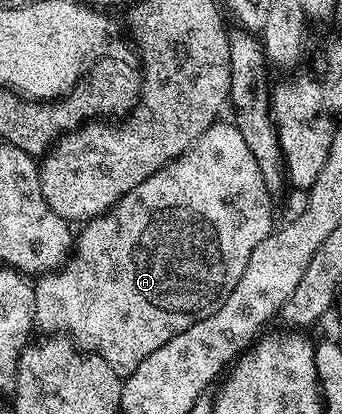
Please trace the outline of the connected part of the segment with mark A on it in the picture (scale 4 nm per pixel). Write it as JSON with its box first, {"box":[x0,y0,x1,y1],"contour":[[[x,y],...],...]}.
{"box":[34,122,276,374],"contour":[[[215,122],[211,128],[204,130],[200,138],[190,147],[183,156],[177,158],[166,167],[161,168],[156,174],[152,174],[144,182],[133,188],[124,198],[120,198],[114,207],[110,208],[103,216],[89,221],[81,233],[77,233],[73,249],[66,257],[65,264],[61,268],[47,272],[45,276],[37,277],[34,284],[34,323],[46,334],[65,334],[73,339],[75,345],[83,352],[96,352],[108,366],[112,366],[119,374],[129,374],[152,350],[160,350],[164,342],[176,338],[188,326],[200,322],[211,316],[228,298],[228,294],[240,282],[240,274],[244,274],[244,266],[248,266],[248,258],[264,238],[274,231],[276,221],[270,213],[271,193],[266,191],[264,178],[260,178],[260,166],[256,166],[256,158],[252,158],[252,150],[244,146],[244,138],[240,138],[240,130],[232,122]]]}

